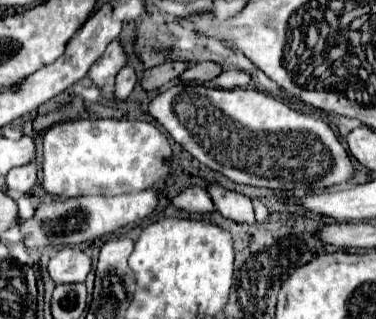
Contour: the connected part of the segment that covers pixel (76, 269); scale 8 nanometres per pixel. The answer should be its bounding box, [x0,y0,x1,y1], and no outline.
[48,247,92,283]

